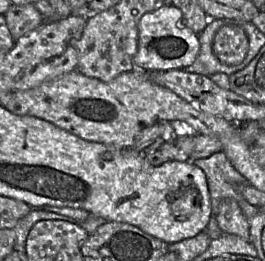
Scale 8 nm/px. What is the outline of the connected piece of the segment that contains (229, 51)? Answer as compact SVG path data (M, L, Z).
M226 24L215 33L212 50L220 62L227 65L238 65L246 57L249 40L241 26Z

